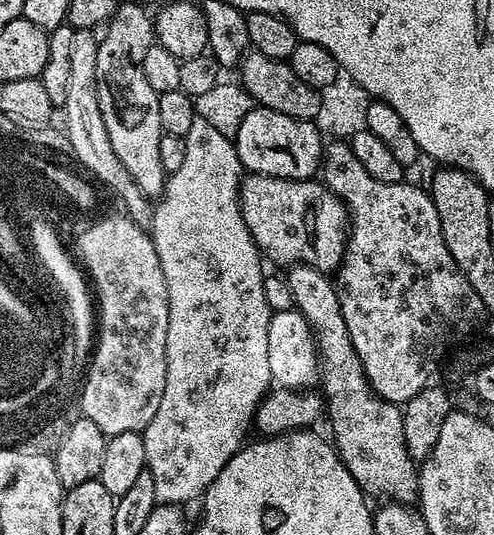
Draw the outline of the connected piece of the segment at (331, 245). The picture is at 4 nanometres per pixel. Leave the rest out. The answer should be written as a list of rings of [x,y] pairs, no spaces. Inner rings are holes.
[[[247,173],[239,182],[239,206],[245,219],[245,227],[249,227],[249,235],[268,262],[276,261],[282,267],[308,265],[328,275],[334,274],[343,262],[343,246],[347,243],[349,232],[347,207],[322,180],[294,181],[260,173]]]

